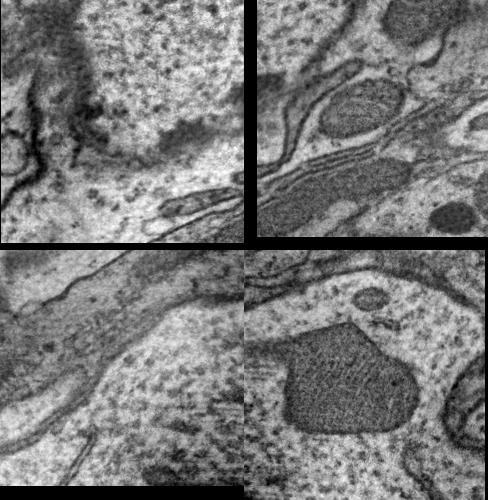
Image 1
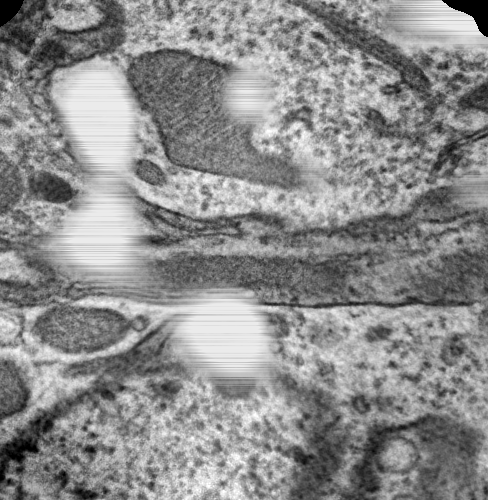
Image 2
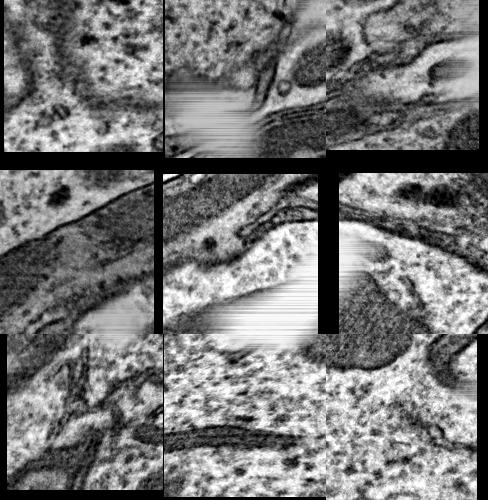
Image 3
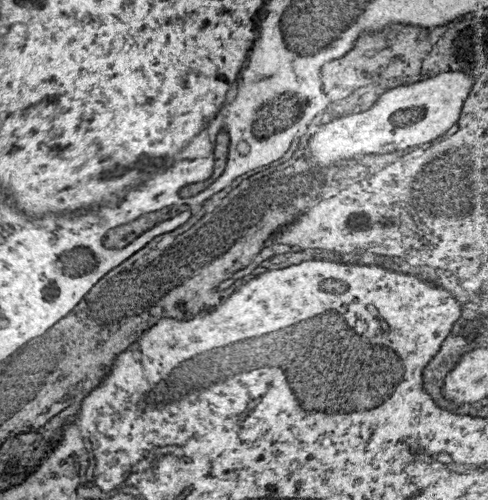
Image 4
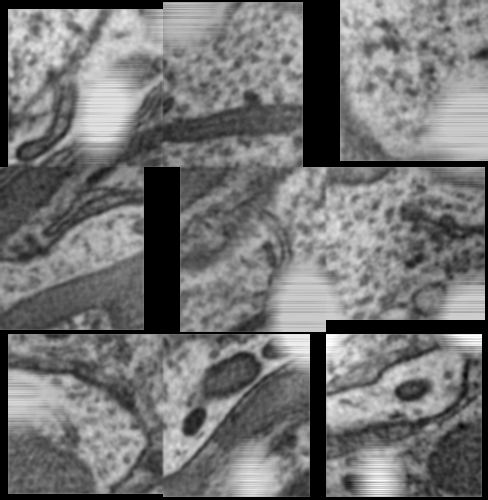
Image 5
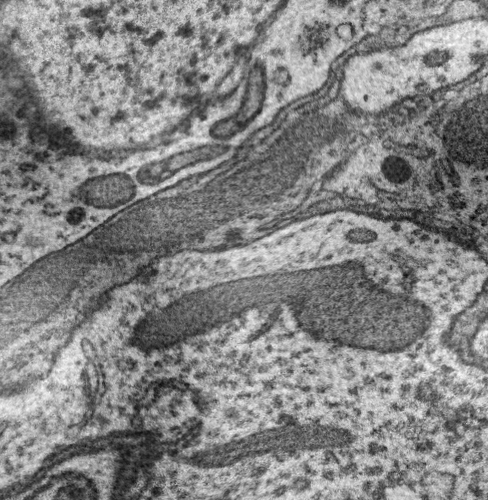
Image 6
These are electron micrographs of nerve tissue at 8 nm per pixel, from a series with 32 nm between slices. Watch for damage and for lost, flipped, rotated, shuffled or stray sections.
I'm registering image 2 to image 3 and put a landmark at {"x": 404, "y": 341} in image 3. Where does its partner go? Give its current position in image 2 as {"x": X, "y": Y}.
{"x": 140, "y": 64}

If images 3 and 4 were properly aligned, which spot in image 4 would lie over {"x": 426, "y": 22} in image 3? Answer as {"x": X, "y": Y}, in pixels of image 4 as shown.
{"x": 383, "y": 66}

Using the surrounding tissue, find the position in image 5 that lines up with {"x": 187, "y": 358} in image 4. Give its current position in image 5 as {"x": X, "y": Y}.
{"x": 26, "y": 299}

